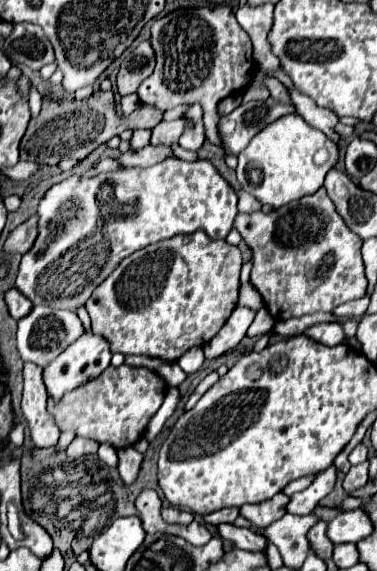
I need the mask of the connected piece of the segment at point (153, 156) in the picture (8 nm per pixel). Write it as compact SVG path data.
M147 144L145 148L141 148L137 152L125 152L123 156L119 156L119 162L125 168L133 168L133 166L145 168L145 166L153 166L157 162L163 162L169 156L173 156L171 148L165 148L165 146L149 146Z

